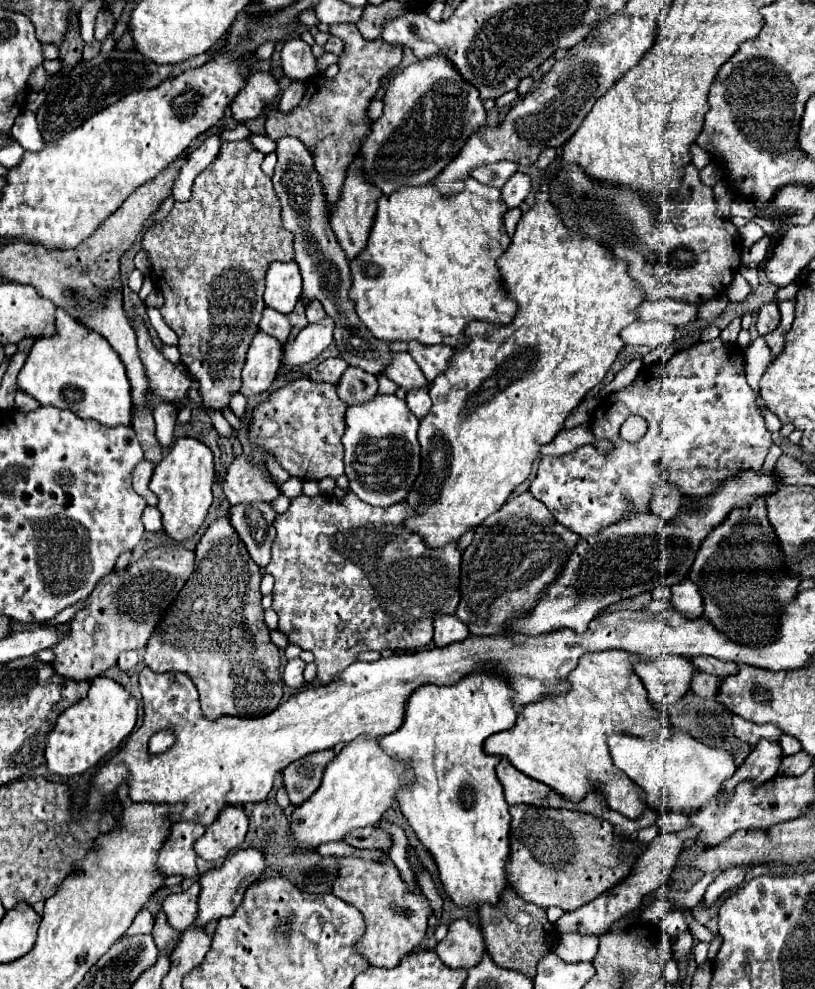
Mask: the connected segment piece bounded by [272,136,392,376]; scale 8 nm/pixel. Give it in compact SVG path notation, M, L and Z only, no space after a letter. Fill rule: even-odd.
M290 136L290 138L280 138L276 142L276 156L278 162L272 182L278 200L282 204L284 226L294 234L294 252L296 252L294 262L300 266L304 292L308 292L312 300L318 300L324 306L326 314L334 320L334 344L340 352L340 358L346 360L350 366L358 366L374 376L382 376L392 360L392 350L388 342L374 338L372 332L368 332L368 328L356 316L354 302L350 298L350 288L352 288L350 266L330 228L328 204L324 198L318 172L314 170L312 154L298 138Z

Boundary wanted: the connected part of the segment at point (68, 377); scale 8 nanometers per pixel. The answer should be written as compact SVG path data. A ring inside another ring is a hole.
M56 308L56 334L34 342L18 374L18 386L40 404L72 410L80 418L90 418L104 426L132 424L130 382L120 356L104 336L84 328L62 308Z

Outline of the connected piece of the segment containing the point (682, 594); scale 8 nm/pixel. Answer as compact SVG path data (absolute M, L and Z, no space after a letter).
M684 578L672 586L672 604L680 612L690 614L692 618L702 616L702 612L704 612L704 600L700 596L698 584L692 582L690 578Z

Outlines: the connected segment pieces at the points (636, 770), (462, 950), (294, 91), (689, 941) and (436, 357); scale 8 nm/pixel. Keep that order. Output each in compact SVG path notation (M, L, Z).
M672 730L666 738L652 740L614 734L608 738L608 744L614 766L646 792L650 808L662 812L696 812L720 790L720 784L736 772L734 758L726 750L704 746L680 730Z
M466 918L448 926L448 934L436 946L436 954L450 968L470 968L486 954L486 942L480 926L470 924Z
M292 82L292 84L284 90L284 94L282 94L282 98L280 98L280 104L278 104L280 112L284 112L284 114L292 112L292 110L298 106L298 102L302 100L302 96L304 96L304 82Z
M687 931L682 933L678 938L676 943L672 946L673 958L680 960L682 956L686 956L686 952L692 948L694 944L694 939L692 934Z
M408 344L410 356L416 360L420 370L424 372L428 382L434 382L434 378L448 370L448 364L454 356L454 350L448 346L436 346L436 348L424 348L418 344Z

